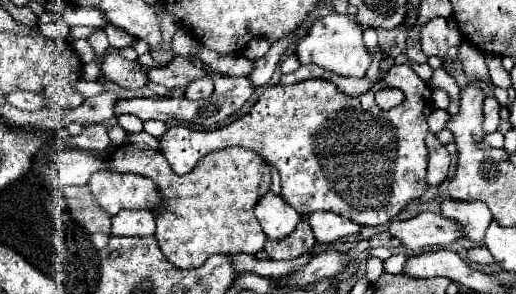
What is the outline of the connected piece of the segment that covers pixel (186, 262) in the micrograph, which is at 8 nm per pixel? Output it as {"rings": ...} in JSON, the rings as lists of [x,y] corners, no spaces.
{"rings":[[[123,144],[111,154],[111,162],[101,162],[99,168],[109,172],[133,172],[157,182],[159,190],[163,190],[163,198],[167,198],[167,210],[155,214],[155,240],[165,258],[179,266],[179,270],[193,270],[215,254],[257,254],[265,246],[267,236],[253,208],[259,198],[269,192],[271,168],[257,154],[251,154],[251,150],[227,148],[211,152],[191,174],[178,176],[172,173],[163,154],[153,150],[143,152],[131,144]]]}

